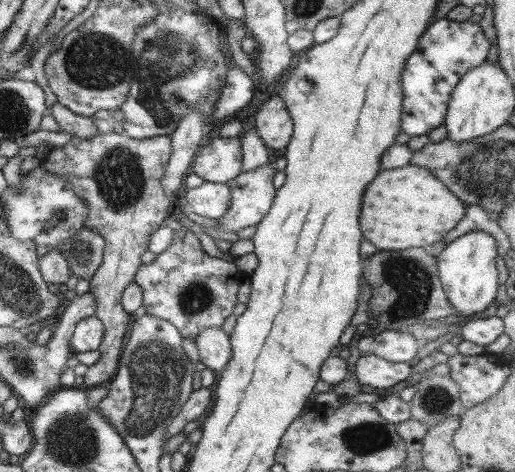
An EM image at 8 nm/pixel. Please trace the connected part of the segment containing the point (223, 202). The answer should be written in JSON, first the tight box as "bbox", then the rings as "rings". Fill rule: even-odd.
{"bbox":[183,181,231,220],"rings":[[[207,181],[199,187],[185,189],[183,194],[187,198],[187,210],[201,217],[219,220],[230,208],[231,190],[227,184]]]}

